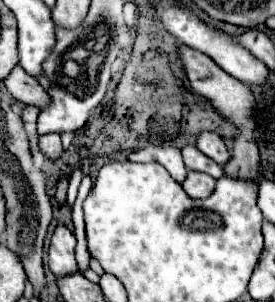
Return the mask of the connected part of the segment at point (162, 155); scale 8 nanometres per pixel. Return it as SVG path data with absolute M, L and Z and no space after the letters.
M150 144L150 146L146 146L138 152L132 152L128 158L130 158L130 162L144 162L144 164L146 162L158 162L158 164L162 164L178 184L182 184L182 180L188 174L188 170L182 162L182 154L174 146L154 146L154 144Z

